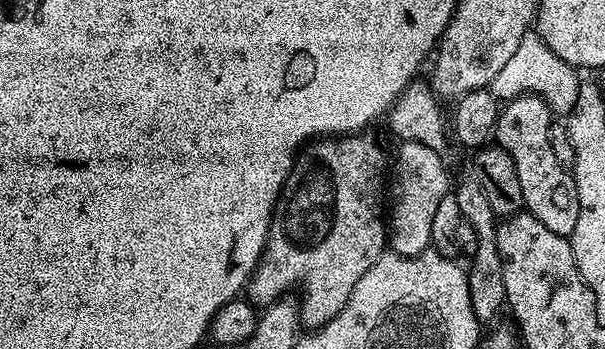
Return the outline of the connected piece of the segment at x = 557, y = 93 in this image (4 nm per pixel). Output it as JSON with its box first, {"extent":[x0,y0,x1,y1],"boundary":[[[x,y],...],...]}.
{"extent":[488,31,582,117],"boundary":[[[529,31],[521,38],[519,48],[493,78],[488,89],[499,101],[509,101],[522,94],[538,95],[545,100],[553,114],[566,117],[574,110],[576,98],[579,97],[582,81],[578,75],[577,68],[556,57],[536,31]]]}

